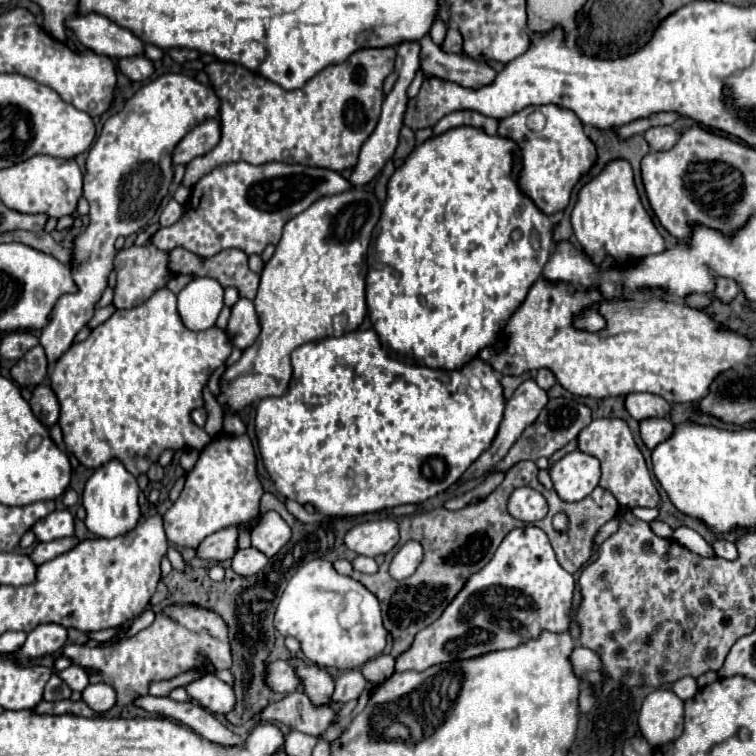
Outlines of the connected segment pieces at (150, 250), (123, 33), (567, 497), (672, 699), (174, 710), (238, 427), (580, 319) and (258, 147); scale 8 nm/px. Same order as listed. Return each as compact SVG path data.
M152 244L130 246L130 248L120 250L114 260L114 270L118 274L116 288L114 288L114 306L116 308L136 308L136 306L144 304L156 290L164 288L168 284L168 280L172 278L172 272L168 270L168 252L164 252Z
M76 12L66 20L66 26L82 42L82 46L96 54L104 54L110 58L144 54L144 44L130 30L114 24L112 20L96 12L90 14Z
M580 450L562 456L548 468L548 472L556 494L564 502L578 502L586 498L600 480L598 460L594 460L594 456L586 456Z
M668 688L654 690L642 702L638 726L650 746L676 740L684 728L684 702Z
M144 696L134 700L136 706L148 710L148 712L160 712L164 716L176 718L178 722L190 726L194 732L204 736L206 740L226 744L226 746L238 746L242 744L242 736L230 732L224 724L218 722L218 718L210 712L206 712L202 706L194 704L192 700L186 702L174 702L170 698L156 698L156 696Z
M227 413L223 419L223 431L230 436L240 436L247 431L246 425L236 413Z
M600 302L590 304L578 316L574 316L572 326L576 330L586 330L586 332L600 332L600 330L604 330L606 328L606 320L600 314Z
M366 48L346 62L328 66L310 78L300 90L284 90L278 84L228 62L212 62L204 72L220 98L220 142L206 156L186 164L182 184L192 188L204 174L220 164L248 162L296 162L330 168L336 172L354 168L364 140L374 132L382 108L382 84L394 72L394 48Z

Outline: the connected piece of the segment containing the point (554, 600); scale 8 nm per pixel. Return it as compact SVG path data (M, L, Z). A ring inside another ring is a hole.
M538 526L514 528L494 558L464 582L442 616L418 632L414 644L396 658L396 672L426 670L434 664L514 648L542 630L568 632L572 594L574 578L558 564L548 536Z

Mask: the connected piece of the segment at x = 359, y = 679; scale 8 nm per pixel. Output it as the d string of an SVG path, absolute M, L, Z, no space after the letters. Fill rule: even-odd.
M360 668L356 670L346 670L338 676L336 680L336 690L334 690L334 702L350 702L360 696L360 692L366 688L366 678L362 676Z

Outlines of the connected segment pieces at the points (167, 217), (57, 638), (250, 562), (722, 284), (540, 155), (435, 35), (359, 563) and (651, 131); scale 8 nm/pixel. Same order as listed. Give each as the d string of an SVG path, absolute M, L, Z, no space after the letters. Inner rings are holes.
M170 198L168 204L166 204L166 208L160 214L160 226L170 226L170 224L178 222L180 214L182 214L182 206L174 198Z
M48 622L48 624L40 624L36 626L20 652L16 652L14 656L16 658L38 658L38 656L44 656L44 654L54 654L58 652L68 640L68 630L60 624L54 624L54 622Z
M256 548L238 550L232 558L232 570L244 578L258 574L266 564L268 564L268 558L262 556L262 552L258 552Z
M718 280L716 290L714 290L714 296L720 302L728 304L728 302L732 302L736 298L738 292L740 292L740 288L738 288L738 284L734 284L734 280Z
M556 104L546 106L526 106L514 116L500 120L500 136L514 140L522 150L522 170L518 174L518 188L524 196L528 196L538 210L544 214L554 214L564 210L570 202L570 192L574 184L586 174L596 162L596 148L590 138L584 134L582 122L568 108L560 108ZM540 110L546 116L546 126L540 132L534 132L526 126L526 118L530 112Z
M436 20L434 28L430 30L430 36L432 36L432 42L434 42L434 44L442 46L442 42L444 42L444 38L446 38L446 22Z
M356 556L352 560L352 566L354 566L354 570L364 572L364 574L376 574L378 572L378 564L374 562L374 558L368 558L368 556Z
M652 126L646 130L644 138L650 144L650 150L658 152L662 148L670 148L670 144L678 140L678 132L672 126Z

